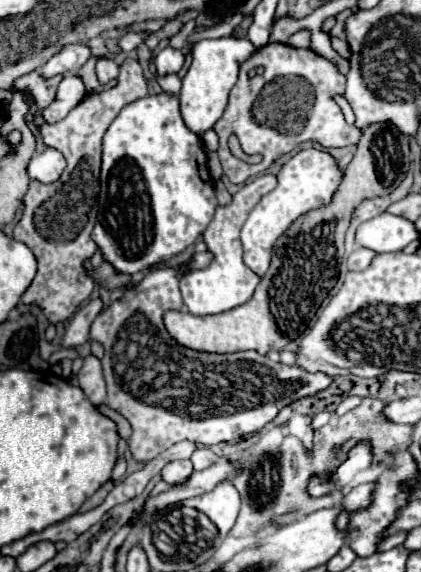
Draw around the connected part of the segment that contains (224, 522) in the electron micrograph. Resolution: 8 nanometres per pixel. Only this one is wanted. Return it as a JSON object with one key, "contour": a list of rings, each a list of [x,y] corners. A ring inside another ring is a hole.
{"contour":[[[222,482],[214,490],[190,498],[182,502],[184,506],[192,506],[200,512],[204,512],[218,528],[218,540],[224,540],[228,532],[234,528],[238,512],[240,512],[240,496],[238,490],[232,486],[232,482]]]}

